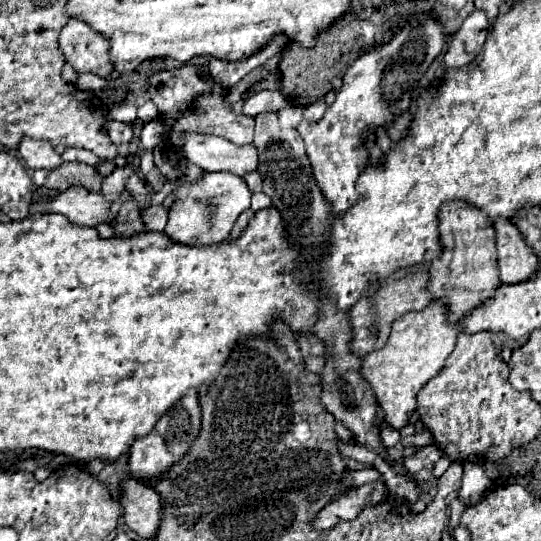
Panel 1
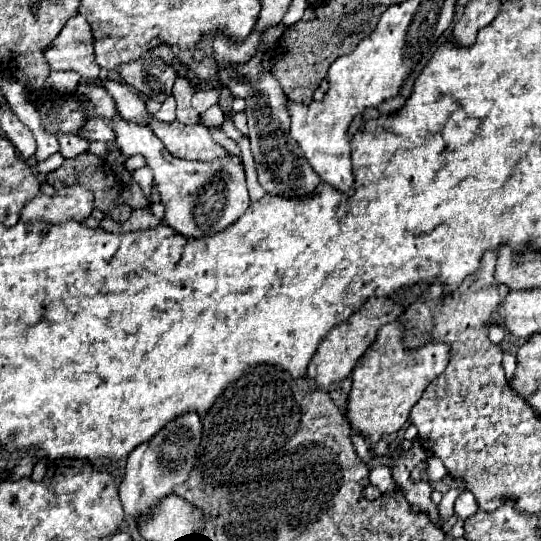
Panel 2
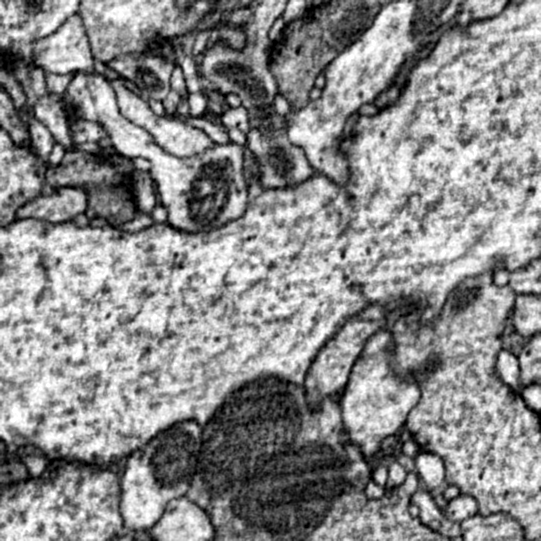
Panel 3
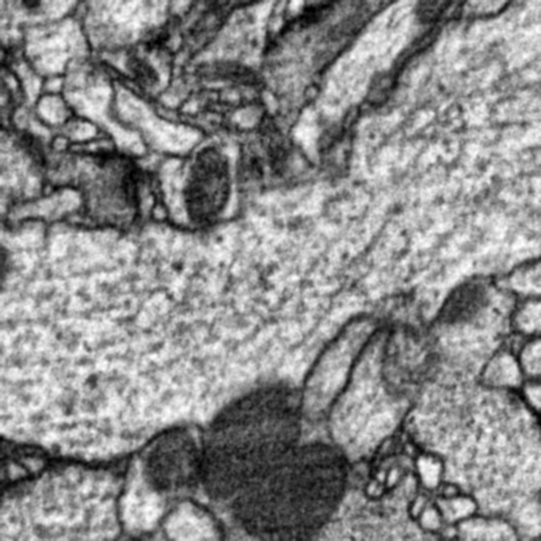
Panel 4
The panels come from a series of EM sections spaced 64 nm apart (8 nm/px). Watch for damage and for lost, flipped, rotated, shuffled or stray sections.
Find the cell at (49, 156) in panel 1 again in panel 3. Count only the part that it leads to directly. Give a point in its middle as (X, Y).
(7, 115)

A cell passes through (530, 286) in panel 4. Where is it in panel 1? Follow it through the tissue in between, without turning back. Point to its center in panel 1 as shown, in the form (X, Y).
(517, 262)

